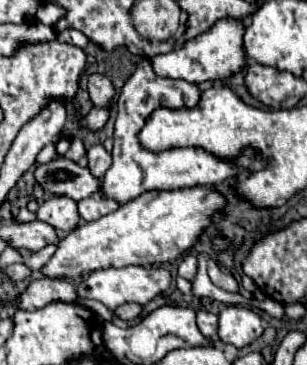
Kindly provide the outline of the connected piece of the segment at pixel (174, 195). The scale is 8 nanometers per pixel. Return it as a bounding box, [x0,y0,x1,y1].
[42,186,226,278]

